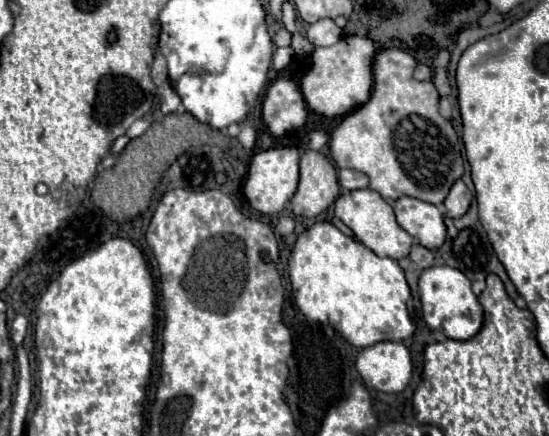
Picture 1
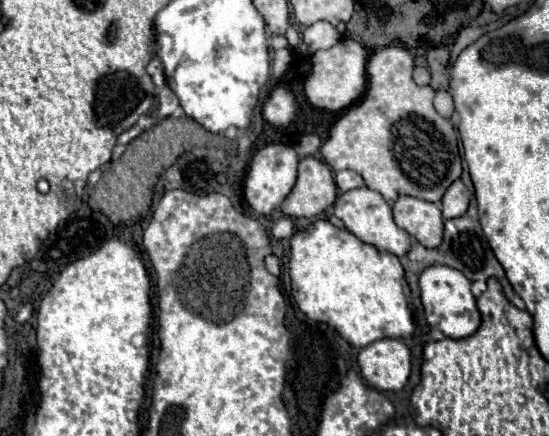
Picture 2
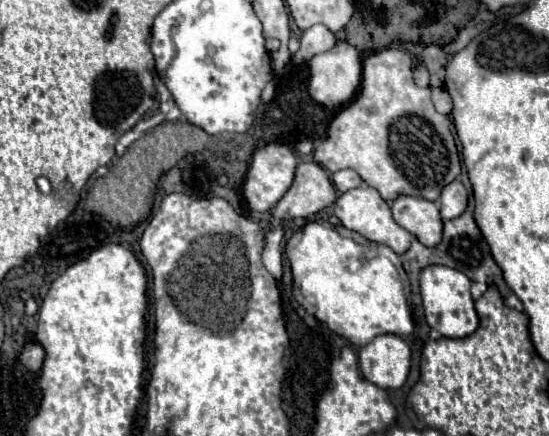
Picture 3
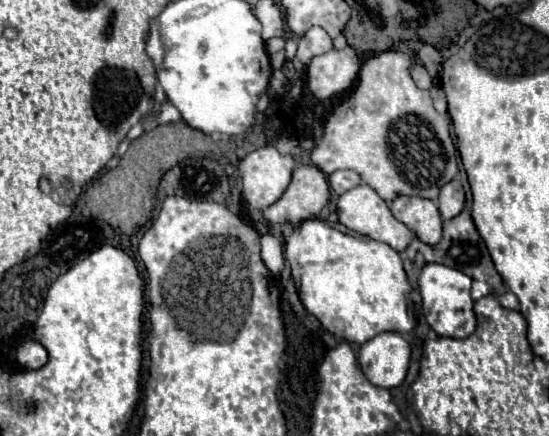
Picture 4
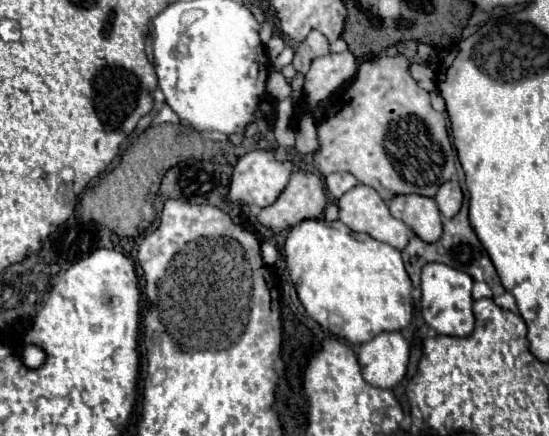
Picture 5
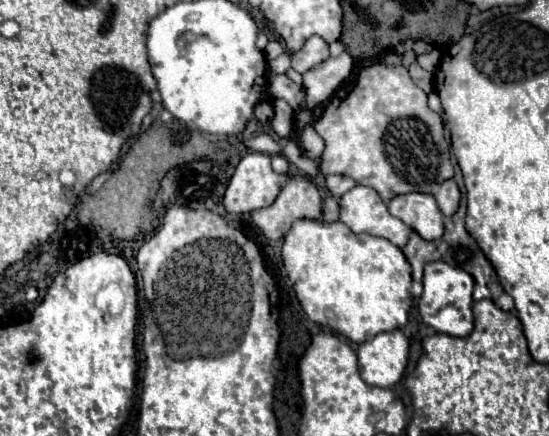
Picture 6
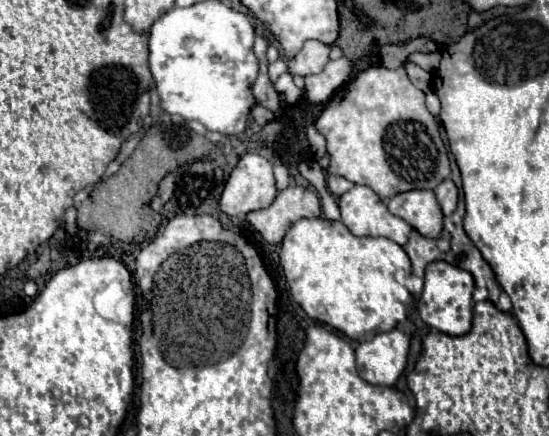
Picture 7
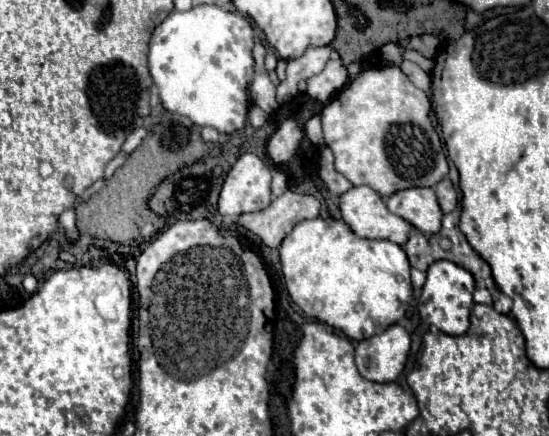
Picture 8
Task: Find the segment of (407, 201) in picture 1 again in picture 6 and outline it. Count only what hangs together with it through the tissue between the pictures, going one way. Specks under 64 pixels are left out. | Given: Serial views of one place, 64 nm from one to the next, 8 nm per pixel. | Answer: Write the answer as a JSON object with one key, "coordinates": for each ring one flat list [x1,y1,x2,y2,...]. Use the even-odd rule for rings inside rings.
{"coordinates":[[410,192,390,200,388,210,424,240,438,240,444,234,444,216,432,194]]}

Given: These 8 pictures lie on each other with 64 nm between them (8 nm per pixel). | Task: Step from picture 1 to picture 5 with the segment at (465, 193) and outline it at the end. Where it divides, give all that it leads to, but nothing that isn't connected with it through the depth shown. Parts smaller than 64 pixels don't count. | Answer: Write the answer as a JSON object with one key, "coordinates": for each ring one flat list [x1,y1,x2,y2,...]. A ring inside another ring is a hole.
{"coordinates":[[456,180,444,182,444,186,440,186,440,190,438,190,434,200,436,200,440,212,446,218,452,218,460,210,460,204,462,204,462,190,460,190,458,182]]}

